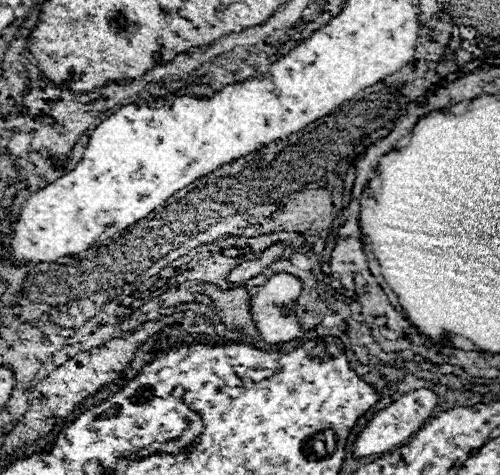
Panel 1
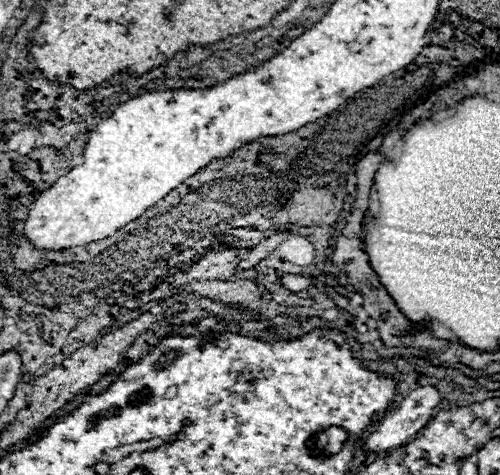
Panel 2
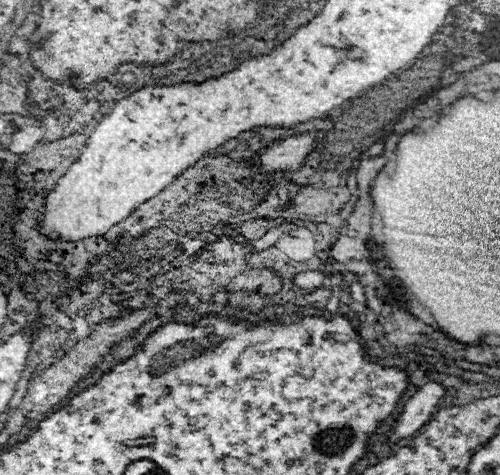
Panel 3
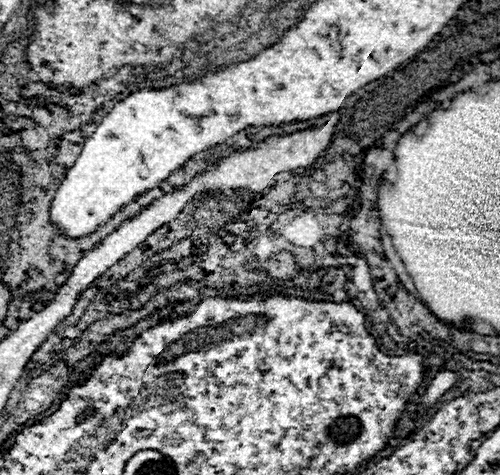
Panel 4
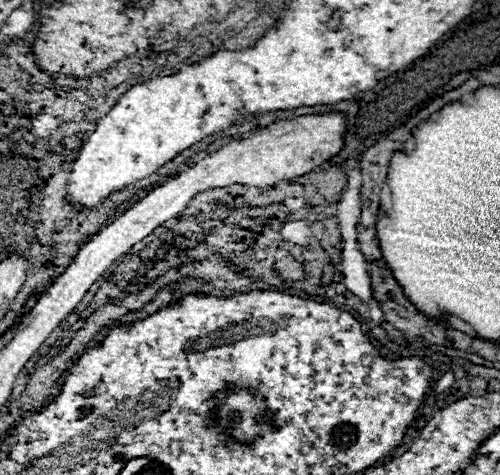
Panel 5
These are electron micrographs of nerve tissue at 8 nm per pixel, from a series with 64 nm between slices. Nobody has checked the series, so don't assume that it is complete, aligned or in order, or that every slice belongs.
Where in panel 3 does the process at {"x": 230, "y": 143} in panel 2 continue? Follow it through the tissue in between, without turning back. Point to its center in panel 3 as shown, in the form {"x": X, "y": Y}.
{"x": 382, "y": 16}

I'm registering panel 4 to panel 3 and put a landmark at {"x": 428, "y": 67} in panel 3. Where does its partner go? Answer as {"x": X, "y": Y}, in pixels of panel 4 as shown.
{"x": 433, "y": 60}

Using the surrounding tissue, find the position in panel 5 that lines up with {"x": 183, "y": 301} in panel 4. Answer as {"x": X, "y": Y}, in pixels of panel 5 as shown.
{"x": 188, "y": 294}

